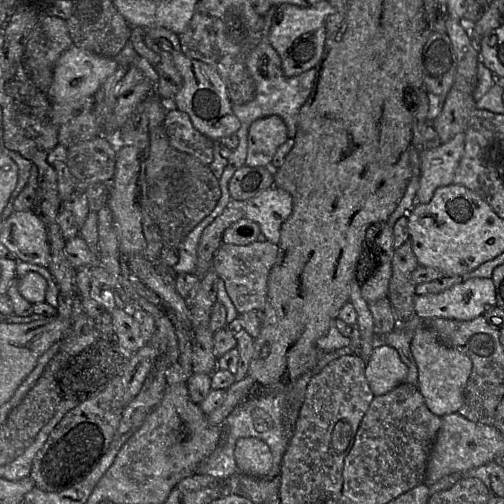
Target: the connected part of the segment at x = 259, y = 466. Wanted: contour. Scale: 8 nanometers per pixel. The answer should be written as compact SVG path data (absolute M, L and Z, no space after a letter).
M254 437L238 439L234 457L238 469L251 477L264 477L272 466L272 454L268 445Z

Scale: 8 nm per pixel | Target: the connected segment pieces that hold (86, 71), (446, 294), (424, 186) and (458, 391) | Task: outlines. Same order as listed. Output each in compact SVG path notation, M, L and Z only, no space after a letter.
M76 45L66 50L55 64L53 80L46 92L51 105L52 123L61 126L83 110L94 111L95 93L117 67L115 59L98 56Z
M471 278L438 294L416 295L416 314L424 321L447 318L470 321L497 305L491 278Z
M465 132L437 148L421 152L420 186L416 204L427 204L437 188L453 184L465 148Z
M425 325L414 333L411 351L418 367L418 389L429 410L439 417L458 412L465 402L465 388L472 371L471 358L440 342Z

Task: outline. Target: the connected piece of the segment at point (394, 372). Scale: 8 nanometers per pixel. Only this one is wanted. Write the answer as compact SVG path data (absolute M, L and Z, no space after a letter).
M388 345L375 347L367 363L365 376L375 396L387 394L406 382L408 368L398 351Z

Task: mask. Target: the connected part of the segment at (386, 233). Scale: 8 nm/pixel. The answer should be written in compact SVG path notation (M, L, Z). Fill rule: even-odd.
M382 223L382 225L384 226L383 233L379 236L372 236L373 239L384 240L383 246L385 247L376 273L367 280L361 277L363 275L362 271L358 274L362 284L361 292L363 298L369 306L381 299L388 298L389 295L389 285L392 276L392 253L395 251L393 247L394 227L389 226L388 223Z

